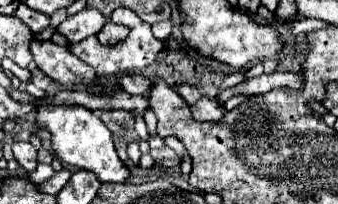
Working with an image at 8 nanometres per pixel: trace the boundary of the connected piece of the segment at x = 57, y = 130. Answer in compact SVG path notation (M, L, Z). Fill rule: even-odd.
M45 103L37 107L37 127L47 129L51 133L51 145L61 163L73 165L79 169L93 171L101 183L123 183L129 179L129 169L115 153L111 131L103 125L103 121L89 109L81 105L53 105Z

